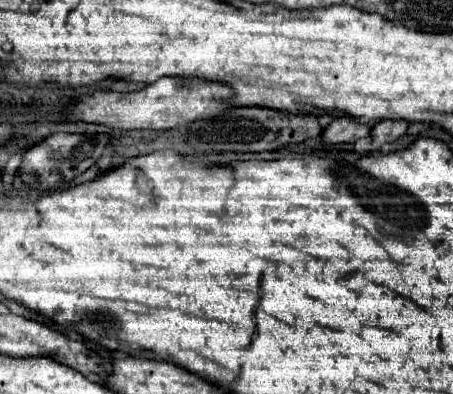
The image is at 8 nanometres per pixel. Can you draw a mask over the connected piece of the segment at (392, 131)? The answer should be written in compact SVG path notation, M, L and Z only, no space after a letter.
M380 121L372 125L370 129L370 139L372 145L382 145L382 143L392 143L398 137L402 137L408 129L406 121Z

